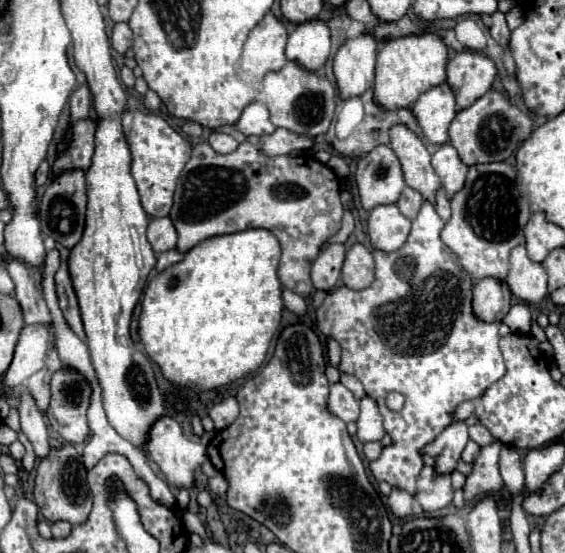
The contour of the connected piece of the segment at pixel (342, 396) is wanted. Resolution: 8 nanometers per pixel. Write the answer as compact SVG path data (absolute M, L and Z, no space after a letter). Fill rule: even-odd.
M339 382L331 384L331 394L329 394L327 406L343 422L353 422L359 416L359 400L355 400L355 396Z

